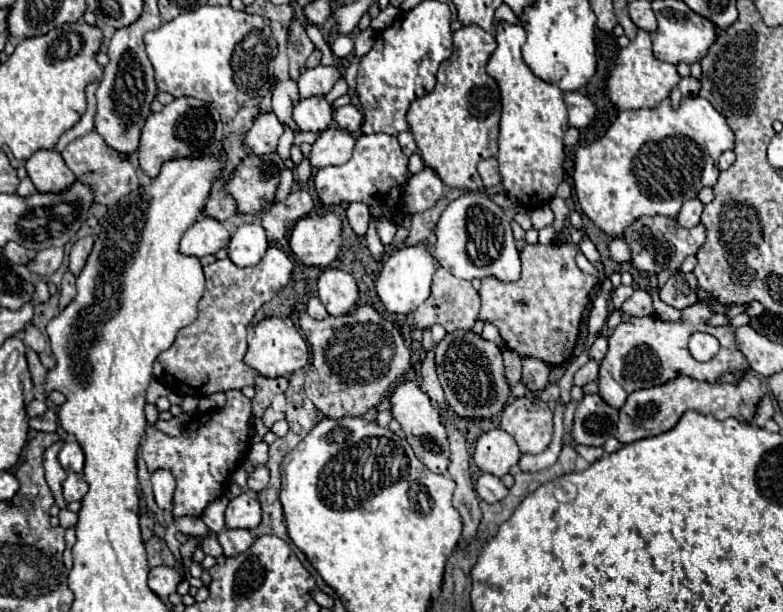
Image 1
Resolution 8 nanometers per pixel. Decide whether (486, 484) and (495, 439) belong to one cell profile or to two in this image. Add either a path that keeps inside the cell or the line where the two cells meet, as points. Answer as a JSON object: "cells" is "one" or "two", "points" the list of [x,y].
{"cells":"two","points":[[480,473],[490,473],[494,474],[494,476],[498,476],[498,478],[501,478]]}

